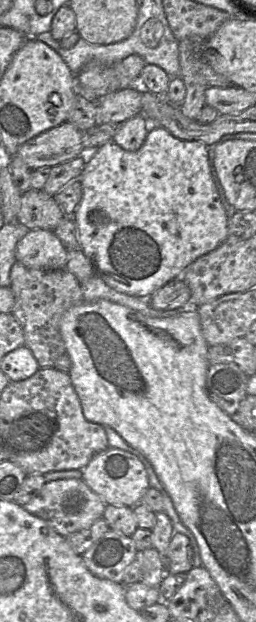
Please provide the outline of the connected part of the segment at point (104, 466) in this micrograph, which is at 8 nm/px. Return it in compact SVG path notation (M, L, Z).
M109 447L96 454L81 470L81 479L105 504L134 507L149 488L148 475L142 462L132 453L121 449Z

